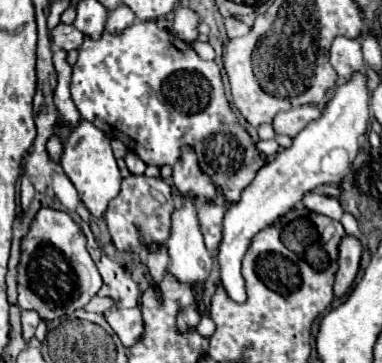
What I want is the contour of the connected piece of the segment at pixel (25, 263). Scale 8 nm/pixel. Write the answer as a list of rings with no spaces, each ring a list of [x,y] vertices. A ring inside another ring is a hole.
[[[40,209],[30,225],[28,235],[22,239],[22,257],[18,265],[18,305],[20,309],[32,309],[36,311],[44,321],[54,321],[64,315],[70,315],[72,311],[84,307],[102,287],[100,273],[86,251],[86,239],[80,231],[80,227],[72,221],[72,217],[64,211],[54,209]]]

